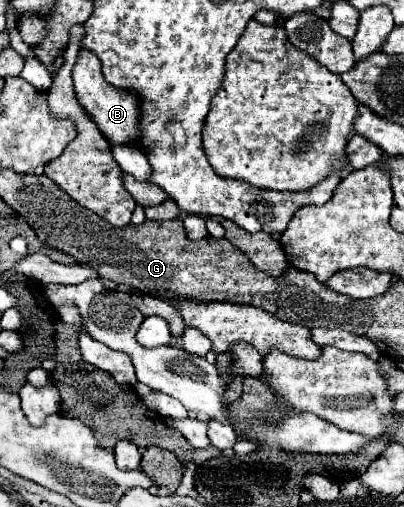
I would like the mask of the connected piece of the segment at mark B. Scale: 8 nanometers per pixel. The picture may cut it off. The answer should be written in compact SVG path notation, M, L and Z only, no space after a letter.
M80 49L74 71L74 91L78 103L88 111L92 121L98 125L102 135L108 139L112 145L136 145L138 143L138 121L140 121L140 99L138 95L126 91L126 89L116 89L110 83L106 83L102 69L100 69L100 59L92 51Z

